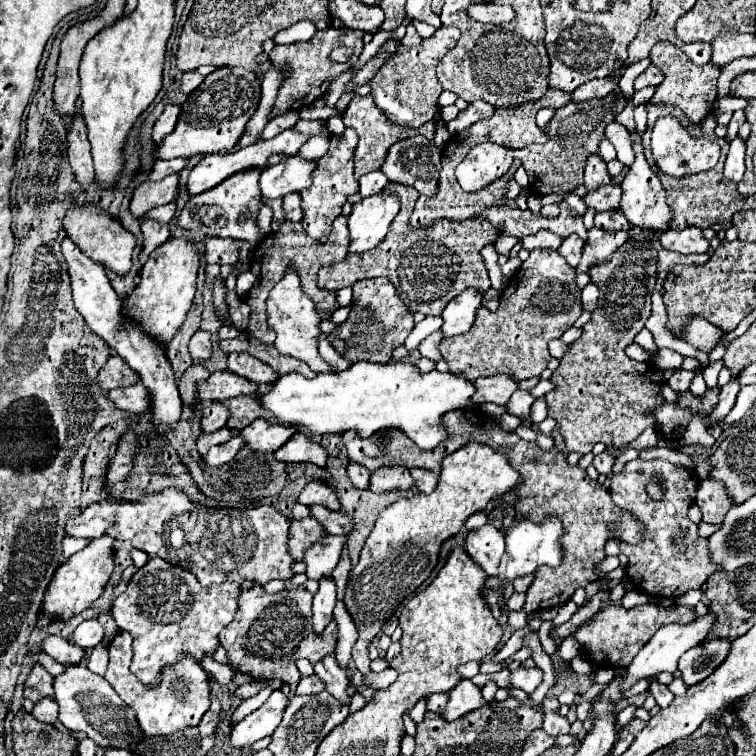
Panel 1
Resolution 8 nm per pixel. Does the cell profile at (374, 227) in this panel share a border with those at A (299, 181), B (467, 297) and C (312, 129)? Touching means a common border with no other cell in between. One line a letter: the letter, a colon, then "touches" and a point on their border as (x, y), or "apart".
A: apart
B: apart
C: apart

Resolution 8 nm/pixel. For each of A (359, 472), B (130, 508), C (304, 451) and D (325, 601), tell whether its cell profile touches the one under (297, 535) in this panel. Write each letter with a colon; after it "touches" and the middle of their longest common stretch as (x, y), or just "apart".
A: apart
B: touches (286, 541)
C: apart
D: apart

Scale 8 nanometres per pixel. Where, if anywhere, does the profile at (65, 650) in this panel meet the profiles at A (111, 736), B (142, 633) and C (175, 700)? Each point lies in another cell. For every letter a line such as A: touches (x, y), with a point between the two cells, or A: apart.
A: touches (72, 663)
B: apart
C: apart

